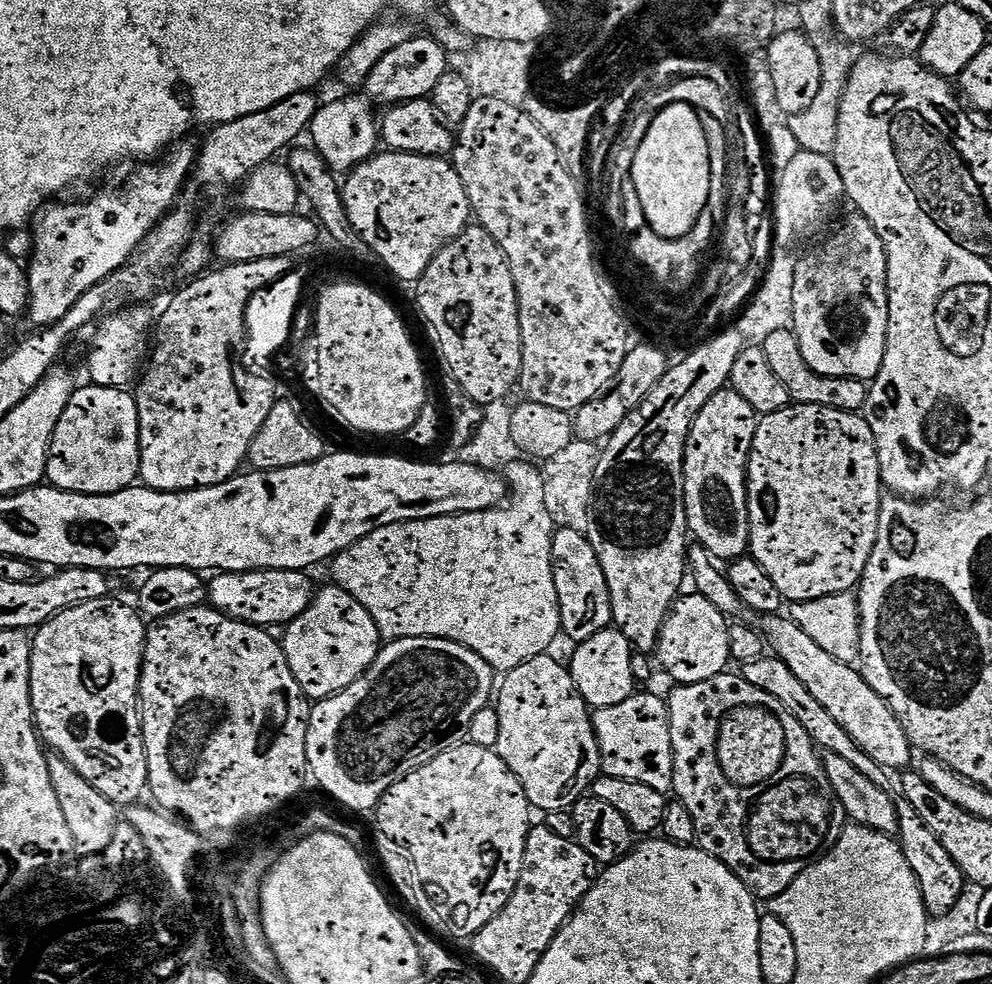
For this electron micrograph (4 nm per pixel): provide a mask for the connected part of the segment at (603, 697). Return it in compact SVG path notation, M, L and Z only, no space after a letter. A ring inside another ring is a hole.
M609 626L594 634L594 638L579 641L575 648L570 671L589 709L618 706L618 702L626 702L637 691L638 683L631 669L633 646L615 627Z

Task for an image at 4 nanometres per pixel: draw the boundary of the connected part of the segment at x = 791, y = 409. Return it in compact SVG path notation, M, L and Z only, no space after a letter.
M792 404L769 416L760 416L748 471L750 556L769 575L783 599L799 602L852 592L874 550L882 497L874 434L863 415L826 406Z

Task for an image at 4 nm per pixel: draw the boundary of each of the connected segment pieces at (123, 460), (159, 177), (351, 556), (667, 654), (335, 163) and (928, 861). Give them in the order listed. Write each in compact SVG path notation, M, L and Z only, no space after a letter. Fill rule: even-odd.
M94 383L87 387L77 387L66 410L62 410L62 418L58 418L58 426L50 442L46 480L51 487L74 494L104 496L121 492L141 479L140 452L139 448L128 448L128 444L132 444L132 440L128 440L128 432L120 432L120 448L104 444L104 424L108 424L108 428L116 424L112 404L132 404L136 398L124 388L103 388Z
M172 152L167 153L172 165L167 168L160 162L144 162L136 172L129 188L112 188L109 192L100 192L81 204L52 204L41 207L31 221L32 228L32 265L27 265L28 294L30 297L30 312L40 316L39 323L56 324L70 309L86 290L100 284L110 274L128 263L129 258L136 253L136 247L152 233L156 223L169 212L176 203L184 184L184 171L189 171L193 163L193 153Z
M521 462L515 465L517 488L515 484L510 492L510 499L503 506L487 508L481 512L454 514L453 516L404 520L402 522L404 528L394 528L392 525L382 526L384 532L379 532L376 528L373 530L376 536L366 534L366 538L361 539L364 544L360 541L354 542L349 547L352 552L348 550L348 556L344 556L344 560L340 560L340 581L335 584L335 587L346 591L352 588L349 594L356 592L353 597L360 596L358 602L362 602L362 606L366 606L370 618L374 618L374 622L380 627L381 637L388 642L402 638L422 638L423 636L453 640L470 650L474 650L493 670L500 674L507 674L510 670L522 666L522 662L526 662L530 658L545 655L551 649L548 647L555 642L556 636L561 635L558 590L554 590L554 570L552 569L554 525L550 518L550 510L546 510L543 479L536 478L536 480L528 481L527 476L531 474L532 468L527 463Z
M691 594L691 596L681 595L676 603L672 605L672 609L668 611L668 617L665 618L660 631L660 641L656 643L655 655L660 656L660 664L664 667L665 674L670 679L676 680L672 682L681 685L706 682L706 678L714 678L725 672L730 664L729 627L729 621L706 598L697 594Z
M344 94L341 100L332 100L321 103L319 110L316 111L316 117L312 120L310 129L311 147L319 152L320 157L327 162L328 167L337 174L347 174L356 168L364 160L369 160L372 156L377 155L378 147L381 143L380 134L378 131L378 116L372 113L372 104L364 96L356 96L360 94Z
M903 798L897 799L895 803L898 816L898 826L896 827L898 843L910 870L914 870L916 880L920 883L924 908L932 918L949 914L950 910L954 909L958 898L965 895L966 892L966 881L962 870L956 865L954 858L950 858L950 854L946 854L946 848L942 846L942 842L938 842L938 838L934 838L930 826L926 826L926 822L922 822L922 818L918 818L914 806L910 806L910 802Z

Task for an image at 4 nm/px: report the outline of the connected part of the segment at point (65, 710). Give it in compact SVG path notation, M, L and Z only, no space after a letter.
M116 599L95 600L67 608L35 629L30 654L30 698L32 699L32 715L43 743L72 766L82 778L88 780L90 786L98 790L99 794L104 795L117 806L129 806L135 805L141 799L139 796L145 795L148 787L148 759L144 749L144 735L140 729L140 671L144 665L146 620L135 607L132 609L130 605Z

